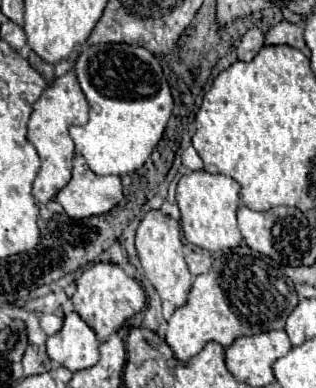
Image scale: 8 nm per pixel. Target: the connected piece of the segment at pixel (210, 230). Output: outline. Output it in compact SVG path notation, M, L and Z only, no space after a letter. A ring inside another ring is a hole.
M192 146L184 150L182 164L190 170L198 170L198 172L184 174L176 188L176 202L178 202L180 214L182 214L180 220L182 220L184 238L190 244L204 248L208 252L236 248L242 242L242 234L236 224L236 210L240 206L240 184L228 176L210 174L210 172L202 170L204 168L202 158L198 156L198 152Z

